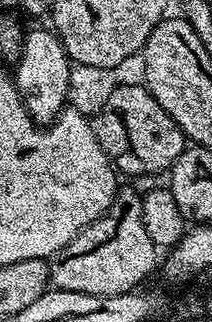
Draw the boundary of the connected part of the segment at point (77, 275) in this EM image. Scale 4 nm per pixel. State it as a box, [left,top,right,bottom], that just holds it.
[50,185,156,298]

